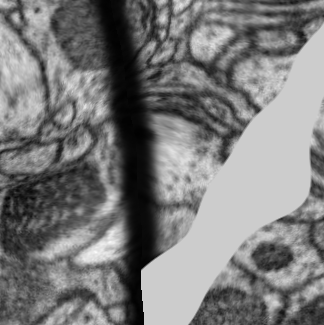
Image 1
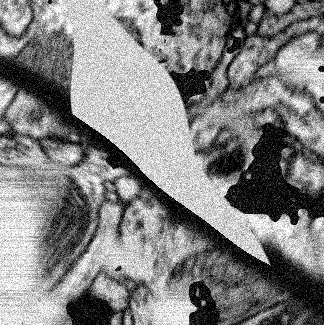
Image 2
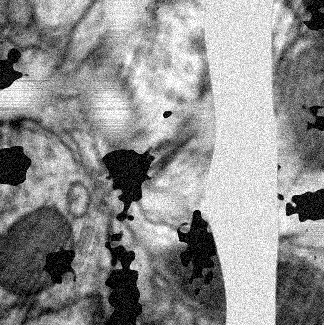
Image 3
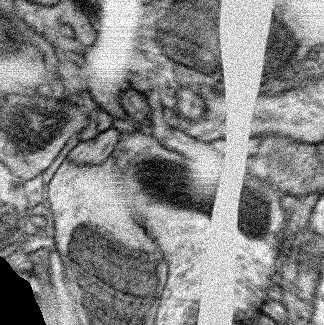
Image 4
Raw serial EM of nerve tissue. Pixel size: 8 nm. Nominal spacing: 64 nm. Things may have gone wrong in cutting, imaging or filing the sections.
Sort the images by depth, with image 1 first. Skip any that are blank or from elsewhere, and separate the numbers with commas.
1, 2, 3, 4

